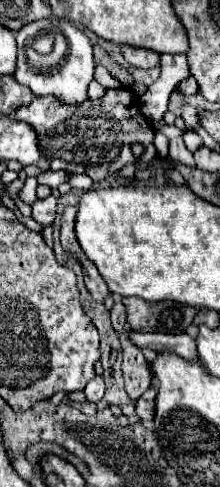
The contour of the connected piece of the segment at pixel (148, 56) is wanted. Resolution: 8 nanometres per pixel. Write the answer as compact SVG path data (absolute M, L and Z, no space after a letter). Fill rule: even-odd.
M123 46L121 54L135 68L155 68L159 64L159 54L151 50L135 50L131 46Z

